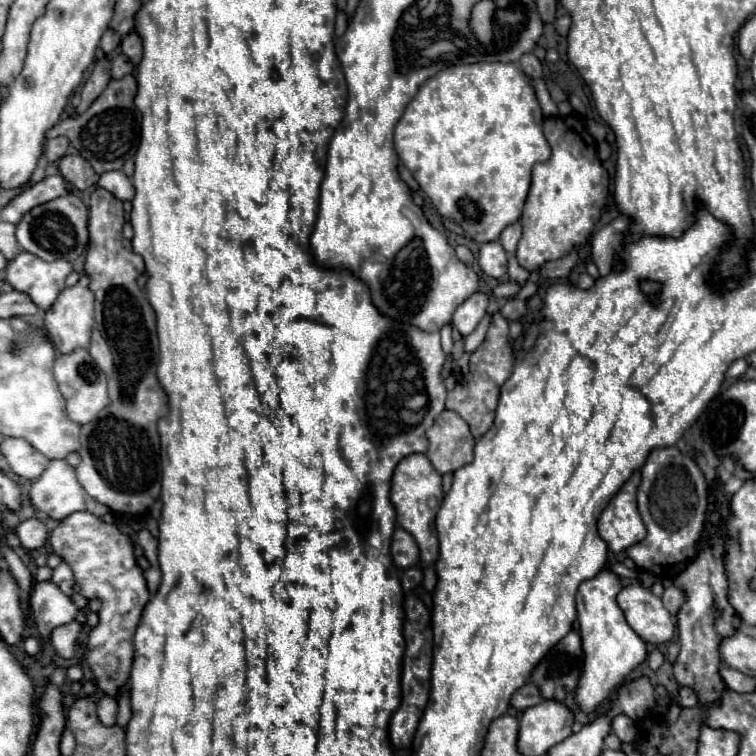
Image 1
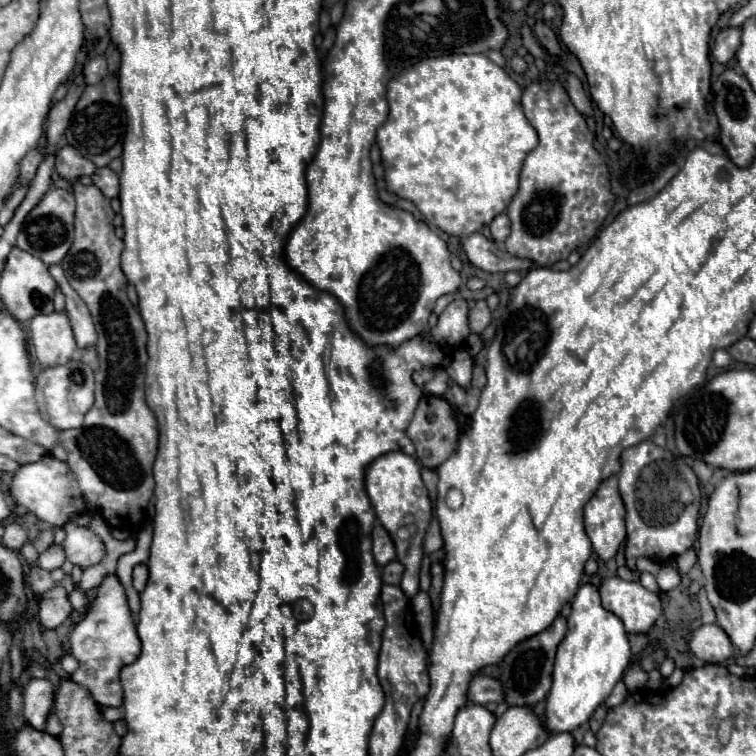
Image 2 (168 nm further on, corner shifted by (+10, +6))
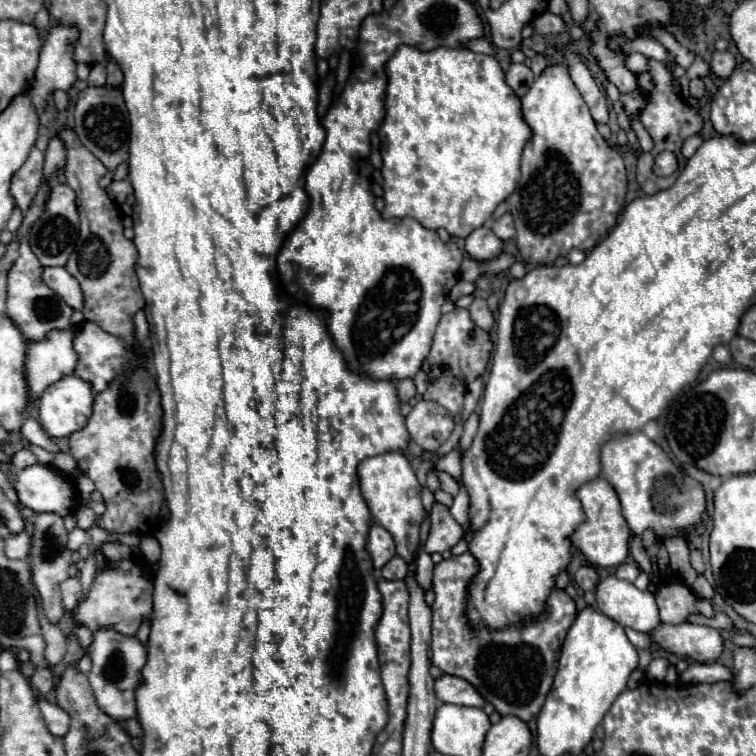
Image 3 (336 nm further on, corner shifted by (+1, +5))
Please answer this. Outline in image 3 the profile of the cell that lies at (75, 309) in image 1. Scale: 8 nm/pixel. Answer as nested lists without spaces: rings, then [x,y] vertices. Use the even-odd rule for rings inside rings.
[[[53,330],[43,342],[31,342],[25,360],[25,380],[33,400],[45,392],[47,386],[73,374],[77,354],[73,350],[75,334],[71,330]]]

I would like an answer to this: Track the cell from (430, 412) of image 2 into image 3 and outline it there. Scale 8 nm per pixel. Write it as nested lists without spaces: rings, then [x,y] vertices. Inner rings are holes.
[[[417,402],[405,418],[409,436],[423,450],[435,452],[453,432],[455,422],[449,412],[437,402]]]

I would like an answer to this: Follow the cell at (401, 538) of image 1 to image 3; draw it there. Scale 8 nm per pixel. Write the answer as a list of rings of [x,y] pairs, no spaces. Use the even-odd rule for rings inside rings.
[[[371,524],[369,528],[365,550],[371,554],[375,570],[383,568],[395,556],[395,544],[391,534],[383,526],[377,526],[377,524]]]

